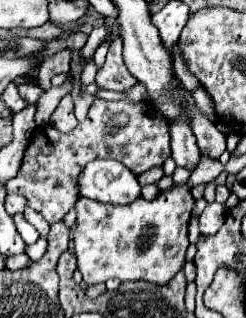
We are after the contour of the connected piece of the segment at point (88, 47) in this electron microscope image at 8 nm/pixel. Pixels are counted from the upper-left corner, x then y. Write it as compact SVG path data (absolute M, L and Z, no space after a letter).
M99 26L99 28L93 28L93 32L89 34L89 38L87 38L87 44L83 46L83 58L85 60L89 60L91 56L93 56L93 52L97 50L97 46L105 40L105 36L109 34L109 28L105 28L105 26Z

